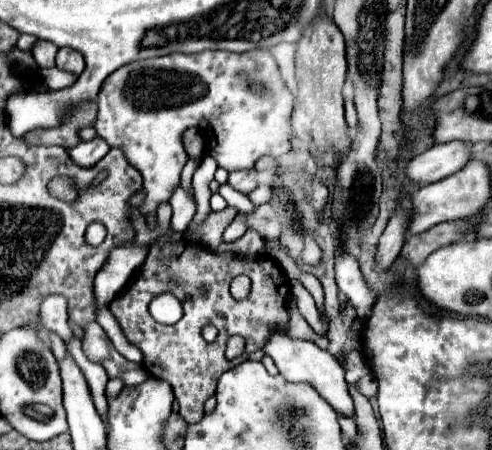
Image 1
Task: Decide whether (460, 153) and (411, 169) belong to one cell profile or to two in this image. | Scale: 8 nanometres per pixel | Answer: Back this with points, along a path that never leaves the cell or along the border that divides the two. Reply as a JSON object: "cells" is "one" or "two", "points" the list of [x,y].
{"cells":"one","points":[[448,160]]}

